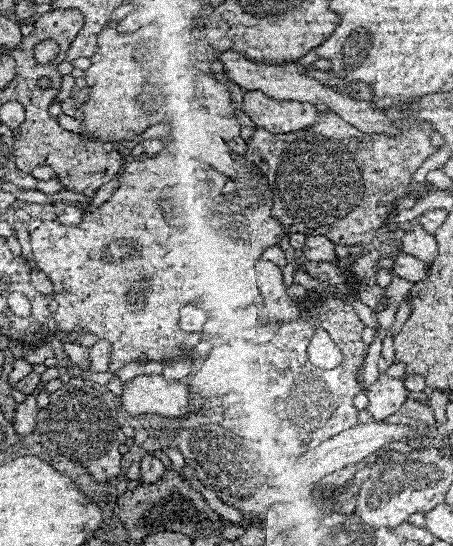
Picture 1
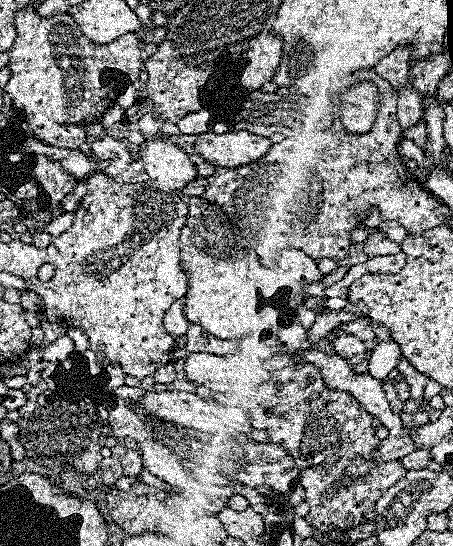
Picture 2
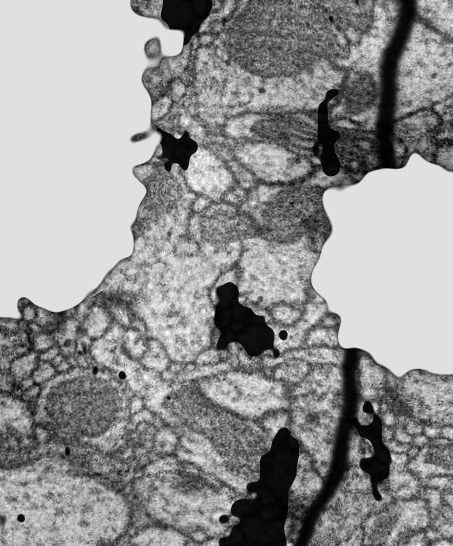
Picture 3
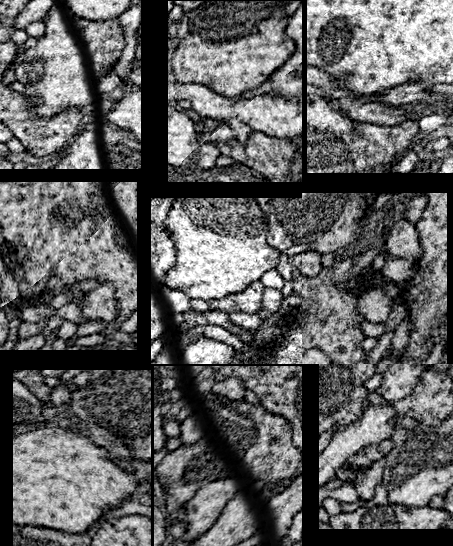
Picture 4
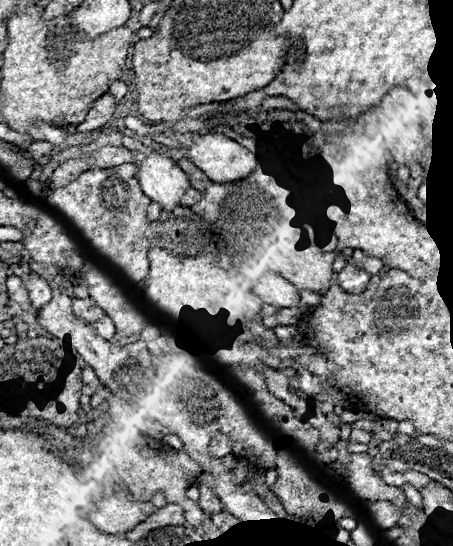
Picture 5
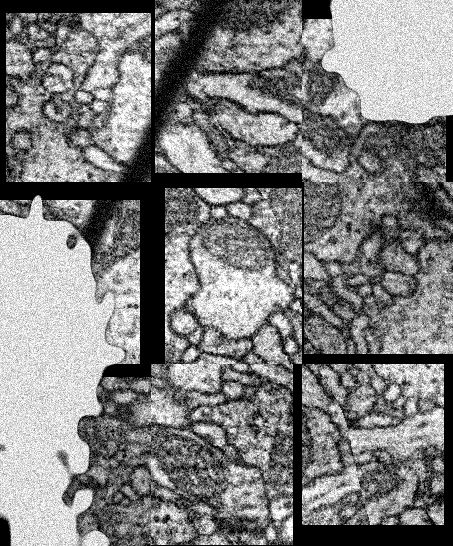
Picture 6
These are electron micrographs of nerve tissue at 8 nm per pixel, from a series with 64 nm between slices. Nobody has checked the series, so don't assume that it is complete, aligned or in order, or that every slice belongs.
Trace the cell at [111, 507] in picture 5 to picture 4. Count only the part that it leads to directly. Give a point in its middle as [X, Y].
[215, 495]

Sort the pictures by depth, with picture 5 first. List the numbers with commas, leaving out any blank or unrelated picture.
5, 3, 2, 6, 1, 4

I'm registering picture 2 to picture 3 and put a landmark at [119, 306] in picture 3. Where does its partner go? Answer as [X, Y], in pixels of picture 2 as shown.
[80, 331]

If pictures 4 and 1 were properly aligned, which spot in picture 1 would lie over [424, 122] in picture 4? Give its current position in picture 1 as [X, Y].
[435, 143]

